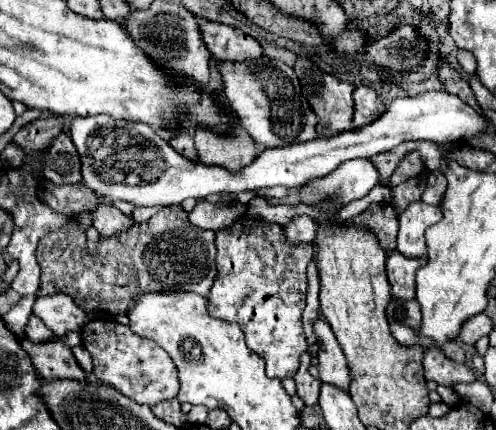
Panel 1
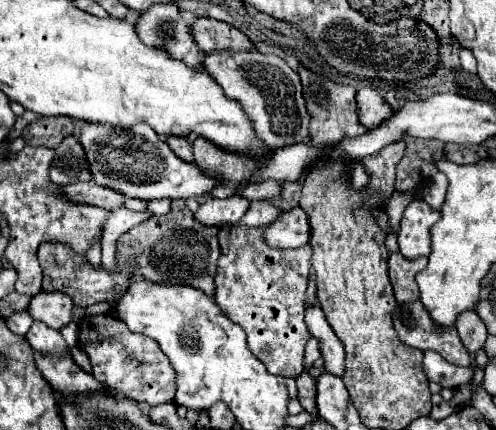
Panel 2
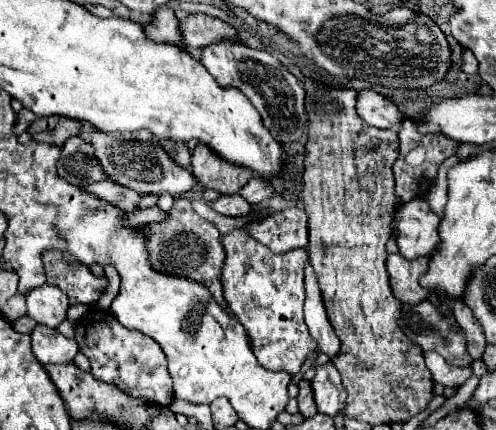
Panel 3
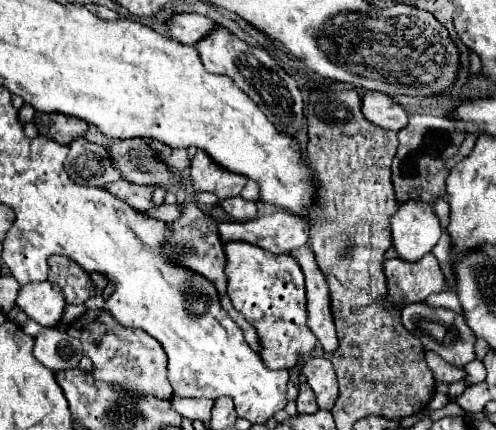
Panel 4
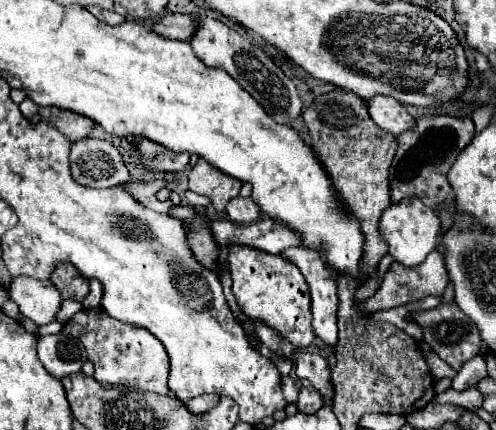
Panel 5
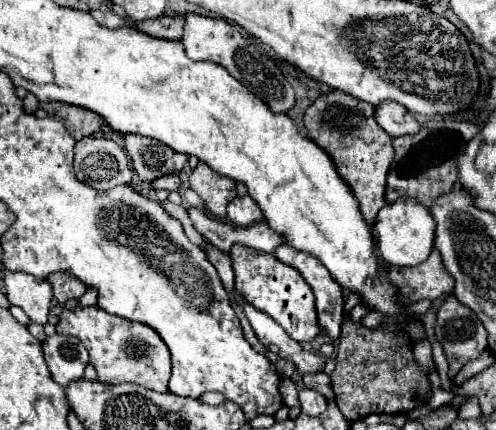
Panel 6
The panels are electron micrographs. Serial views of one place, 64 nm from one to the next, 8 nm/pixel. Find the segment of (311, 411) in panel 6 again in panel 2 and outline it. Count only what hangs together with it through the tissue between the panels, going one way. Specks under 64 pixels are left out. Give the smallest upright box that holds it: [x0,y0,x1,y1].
[298,370,316,414]

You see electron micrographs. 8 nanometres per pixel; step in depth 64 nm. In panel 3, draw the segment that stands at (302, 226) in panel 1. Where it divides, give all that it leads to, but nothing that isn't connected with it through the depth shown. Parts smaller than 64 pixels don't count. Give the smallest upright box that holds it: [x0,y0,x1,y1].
[242,206,308,254]

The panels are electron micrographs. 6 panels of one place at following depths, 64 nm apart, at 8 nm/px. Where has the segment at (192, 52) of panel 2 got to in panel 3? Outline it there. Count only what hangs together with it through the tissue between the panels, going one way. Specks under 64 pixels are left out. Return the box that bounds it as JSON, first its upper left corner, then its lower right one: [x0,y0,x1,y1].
[144,8,186,48]

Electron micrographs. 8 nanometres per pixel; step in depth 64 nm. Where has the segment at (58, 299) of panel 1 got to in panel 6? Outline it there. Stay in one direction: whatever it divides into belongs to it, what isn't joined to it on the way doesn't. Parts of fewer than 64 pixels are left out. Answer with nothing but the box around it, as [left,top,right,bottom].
[2,272,52,324]

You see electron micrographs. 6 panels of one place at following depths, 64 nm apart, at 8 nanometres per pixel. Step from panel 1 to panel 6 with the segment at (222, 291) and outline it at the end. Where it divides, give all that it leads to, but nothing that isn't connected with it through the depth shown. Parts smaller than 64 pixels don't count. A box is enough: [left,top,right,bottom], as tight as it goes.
[230,244,320,342]

